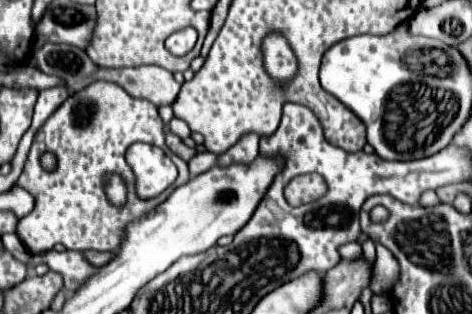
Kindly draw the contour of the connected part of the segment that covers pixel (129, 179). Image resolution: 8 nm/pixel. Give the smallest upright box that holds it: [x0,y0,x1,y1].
[17,81,187,255]

